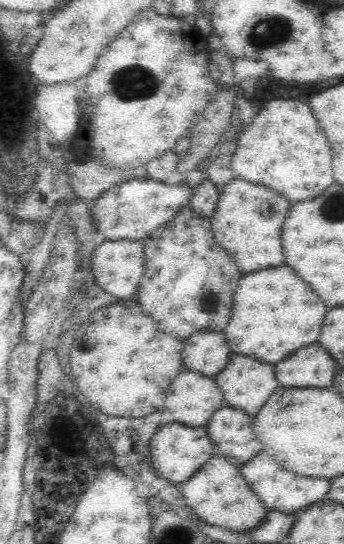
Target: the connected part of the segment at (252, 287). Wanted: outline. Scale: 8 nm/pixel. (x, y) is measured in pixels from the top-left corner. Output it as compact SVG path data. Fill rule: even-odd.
M290 267L264 269L248 273L240 279L234 293L232 317L224 331L232 353L252 355L264 363L276 365L290 353L318 341L322 321L326 317L326 305Z

